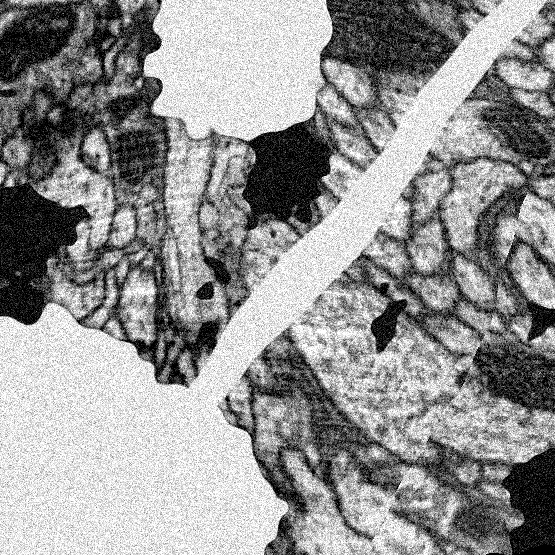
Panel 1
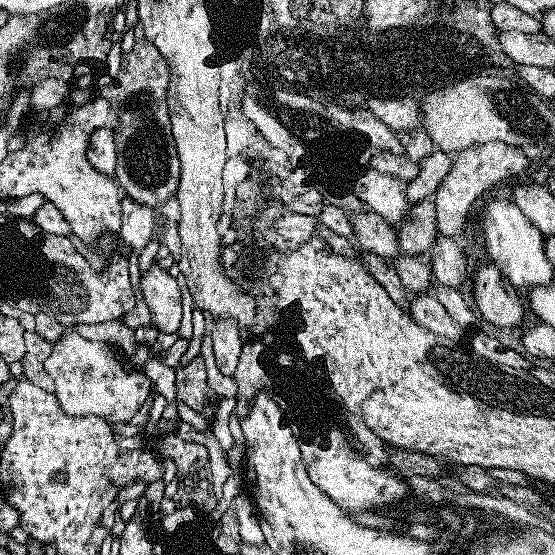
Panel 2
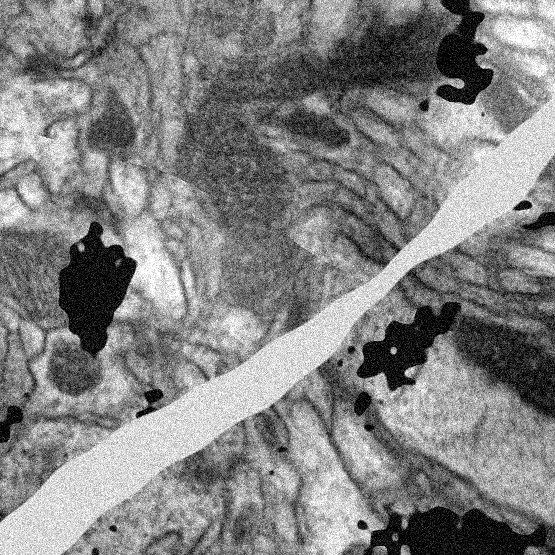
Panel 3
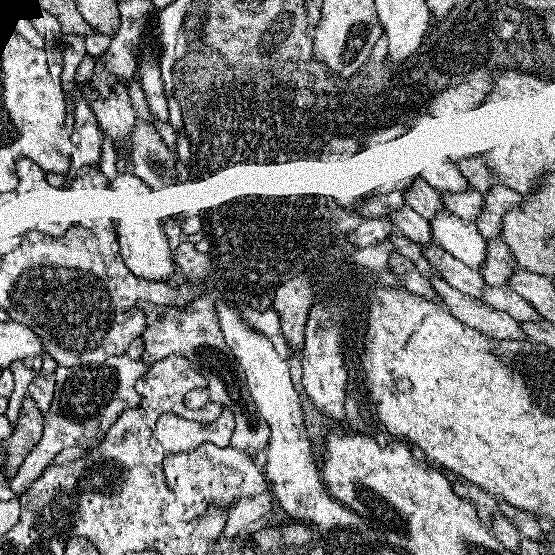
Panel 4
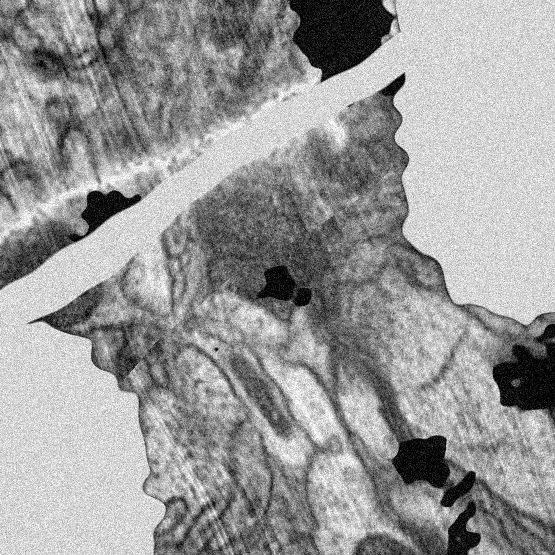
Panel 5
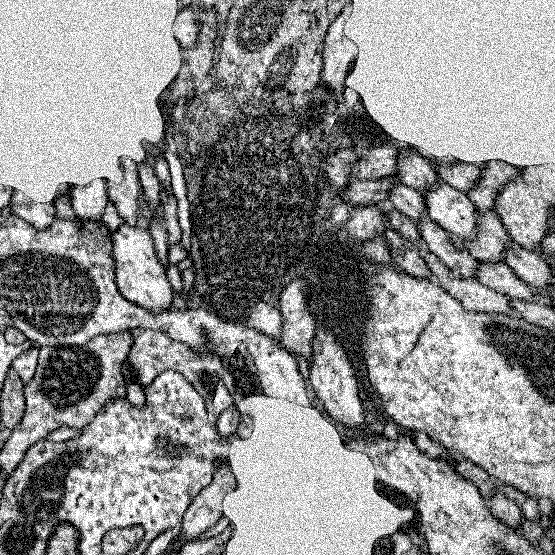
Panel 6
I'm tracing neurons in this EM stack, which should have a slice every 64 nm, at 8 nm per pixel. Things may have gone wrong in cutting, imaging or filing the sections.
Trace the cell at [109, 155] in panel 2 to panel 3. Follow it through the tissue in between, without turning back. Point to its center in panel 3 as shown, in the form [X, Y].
[63, 134]

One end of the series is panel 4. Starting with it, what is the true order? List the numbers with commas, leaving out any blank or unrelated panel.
4, 6, 5, 3, 2, 1

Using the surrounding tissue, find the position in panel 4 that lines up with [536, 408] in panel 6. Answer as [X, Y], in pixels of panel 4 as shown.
[528, 420]

